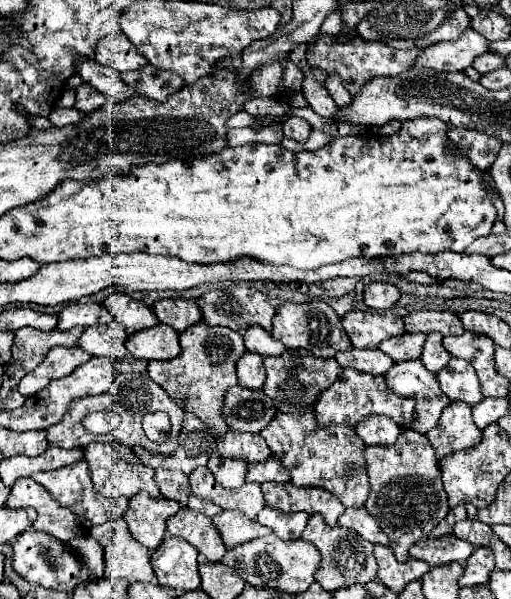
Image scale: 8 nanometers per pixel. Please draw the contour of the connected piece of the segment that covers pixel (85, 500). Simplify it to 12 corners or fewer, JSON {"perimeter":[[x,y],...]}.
{"perimeter":[[88,463],[32,475],[92,525],[122,518],[126,497],[94,489]]}

